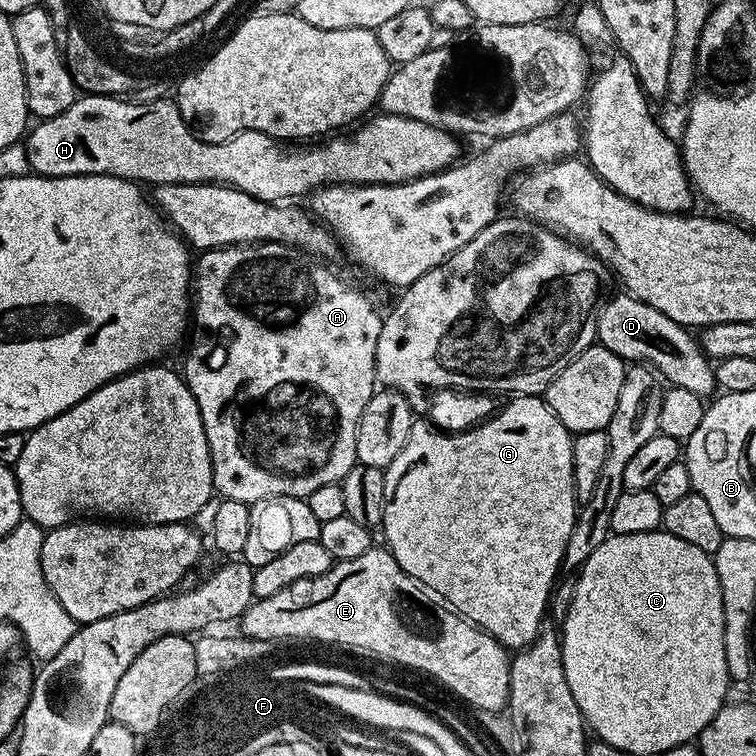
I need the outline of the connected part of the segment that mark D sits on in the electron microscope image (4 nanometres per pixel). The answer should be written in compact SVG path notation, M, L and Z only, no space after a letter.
M623 295L612 296L605 304L603 301L596 322L596 340L598 343L625 362L648 365L649 368L659 373L671 387L690 390L690 394L698 394L702 398L711 397L718 388L716 370L713 361L700 347L699 339L689 329L683 328L678 322L674 322L674 318L666 318L666 314L662 314L662 310L654 310L654 306L642 302L637 296Z

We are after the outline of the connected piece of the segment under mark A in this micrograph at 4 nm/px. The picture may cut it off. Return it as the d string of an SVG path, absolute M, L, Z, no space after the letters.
M237 244L231 248L209 248L199 253L198 259L194 264L194 299L190 304L190 320L195 327L191 329L190 340L192 336L192 345L188 348L188 353L184 356L184 368L182 375L184 383L188 385L190 394L194 394L194 402L198 402L198 410L202 414L202 426L206 430L206 442L210 450L212 459L212 486L213 489L225 500L237 500L252 505L259 500L266 498L278 498L279 496L299 496L306 498L318 490L318 486L330 486L339 484L344 475L358 462L356 459L356 439L358 438L358 426L366 406L370 402L373 392L377 391L378 381L376 378L376 351L378 350L378 336L382 334L382 312L372 305L372 300L360 288L355 288L348 280L343 280L332 268L327 268L323 259L315 256L309 256L308 253L300 251L298 248L292 248L289 244Z

